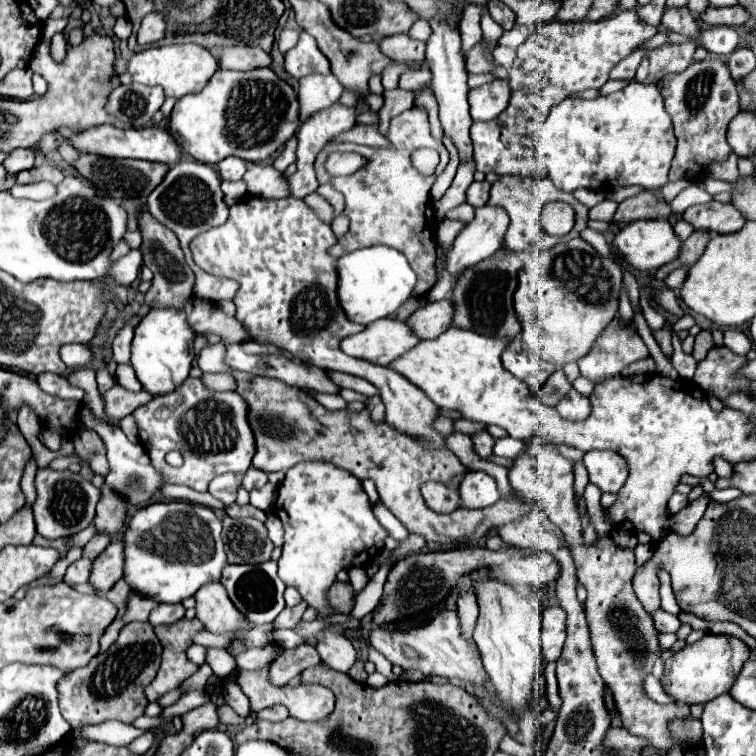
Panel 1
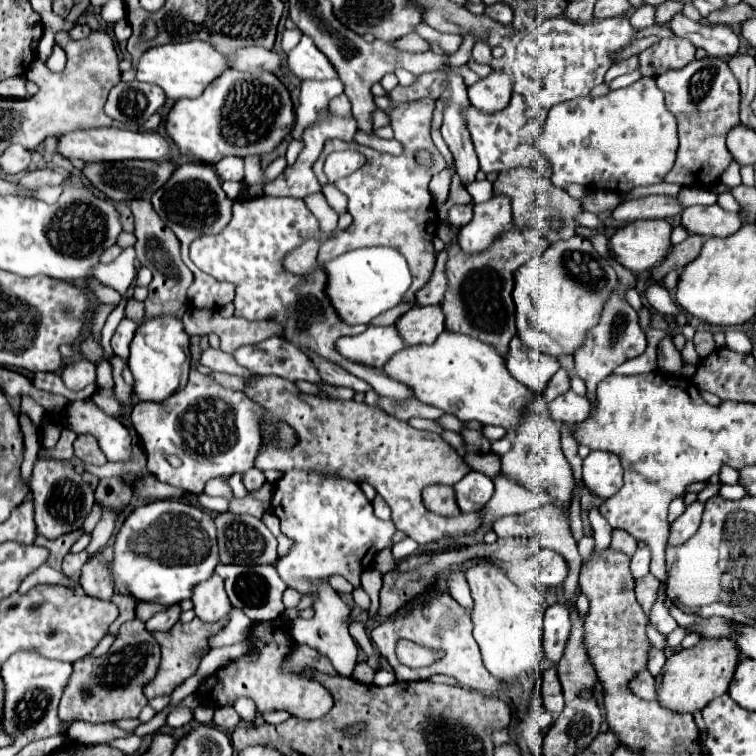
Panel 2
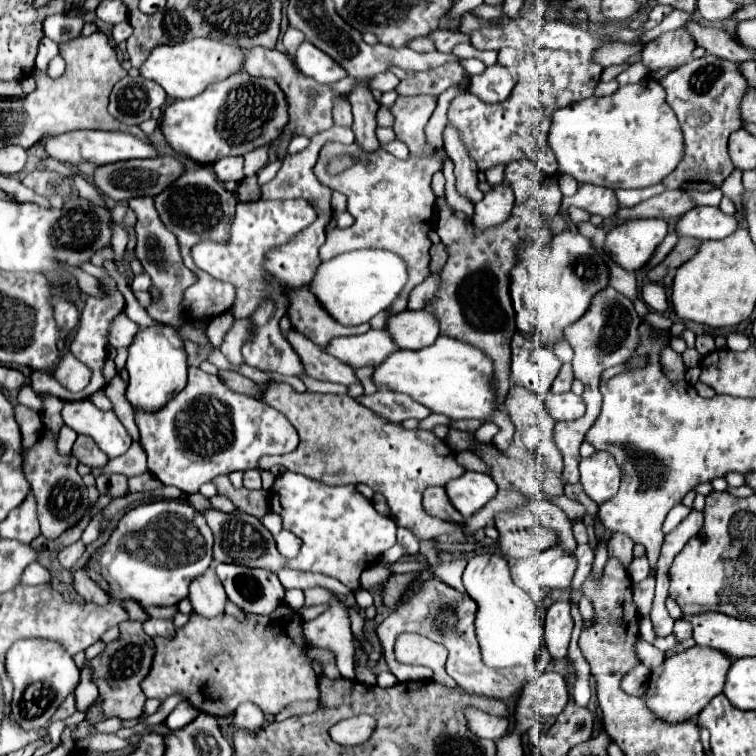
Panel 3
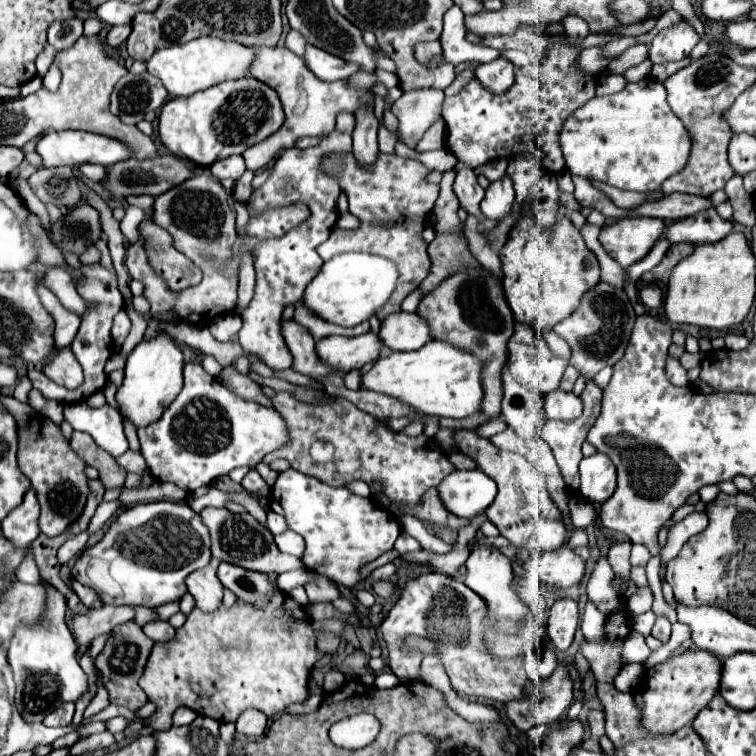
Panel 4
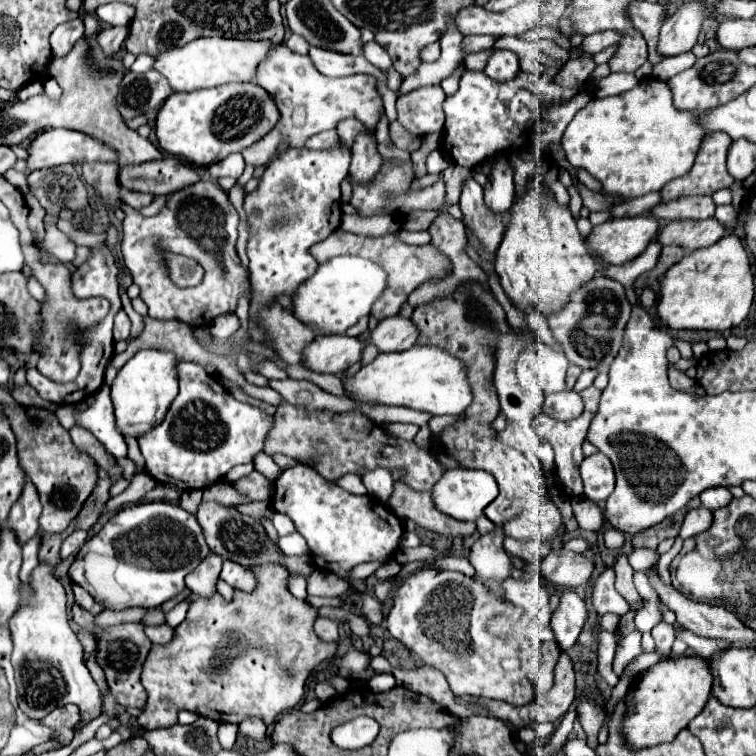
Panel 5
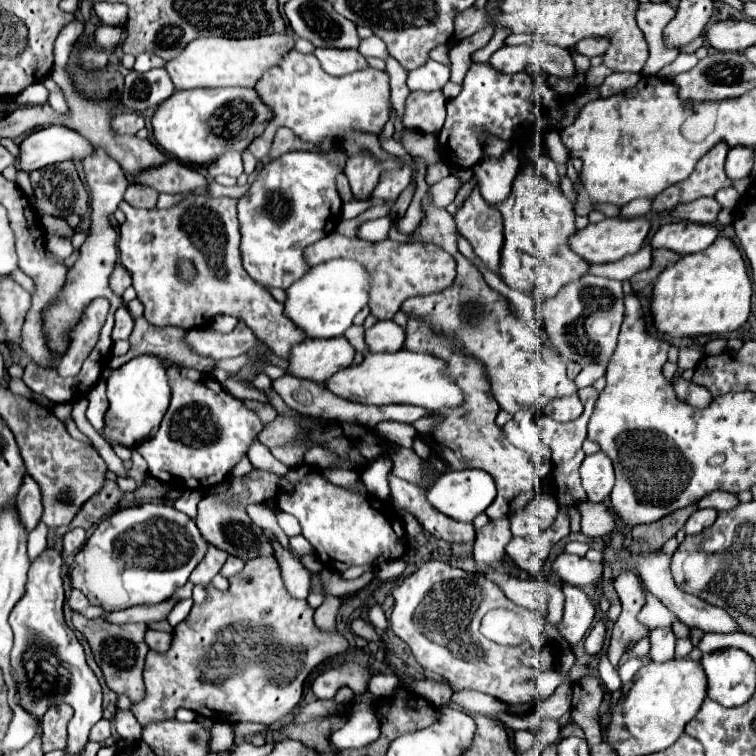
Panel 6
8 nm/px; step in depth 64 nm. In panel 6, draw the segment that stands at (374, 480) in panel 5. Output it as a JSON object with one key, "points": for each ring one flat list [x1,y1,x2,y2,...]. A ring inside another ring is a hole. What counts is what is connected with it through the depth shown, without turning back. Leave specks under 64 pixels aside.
{"points":[[378,458,364,468,364,472,360,474,360,480,366,486,368,494,372,494,380,500,390,498,390,486,388,486,390,470,392,470,392,460,390,458]]}

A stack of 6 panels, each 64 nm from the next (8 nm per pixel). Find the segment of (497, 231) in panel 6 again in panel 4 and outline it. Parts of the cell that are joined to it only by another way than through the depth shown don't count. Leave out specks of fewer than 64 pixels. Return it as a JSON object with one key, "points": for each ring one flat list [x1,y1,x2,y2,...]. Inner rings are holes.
{"points":[[458,160,454,168,456,168,456,180,454,180,452,186,454,186,454,190,456,190,456,196,458,196,458,200,460,200,460,206,462,206,466,212,478,216,478,220,480,220,486,228,492,228,496,222,490,222,490,220,486,220,486,218,480,214,480,202,482,202,482,198,484,198,484,188,478,186,474,168,468,168,468,164,464,164,462,160]]}

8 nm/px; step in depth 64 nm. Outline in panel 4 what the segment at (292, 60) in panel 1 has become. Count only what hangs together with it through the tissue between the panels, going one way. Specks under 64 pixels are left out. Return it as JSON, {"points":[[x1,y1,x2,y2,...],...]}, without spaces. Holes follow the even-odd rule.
{"points":[[306,46,304,52,304,62,308,64,308,70,314,72,316,78,324,82,336,82,336,80,346,80,350,74,358,72,356,64,348,64,316,46]]}

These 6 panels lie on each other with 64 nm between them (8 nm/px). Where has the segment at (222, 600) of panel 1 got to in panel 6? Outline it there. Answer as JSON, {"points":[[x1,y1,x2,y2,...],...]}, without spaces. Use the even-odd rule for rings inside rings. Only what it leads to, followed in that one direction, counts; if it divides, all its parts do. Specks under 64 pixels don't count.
{"points":[[208,546,208,552,206,552,204,560,194,568,194,572,192,572,192,576,190,576,188,580,190,580,194,586,204,586,204,588,208,588,210,582,212,582,212,578,214,578,214,576,220,572,220,568,224,566,224,560,226,560,226,558,228,558,226,552,214,548,214,546]]}

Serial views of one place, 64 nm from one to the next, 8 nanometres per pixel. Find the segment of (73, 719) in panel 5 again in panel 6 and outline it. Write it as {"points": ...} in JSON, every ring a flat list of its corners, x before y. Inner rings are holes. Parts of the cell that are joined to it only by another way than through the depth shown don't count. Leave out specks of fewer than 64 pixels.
{"points":[[68,704,54,705,42,716,42,750,44,753,64,749,67,745,67,724,73,715]]}

